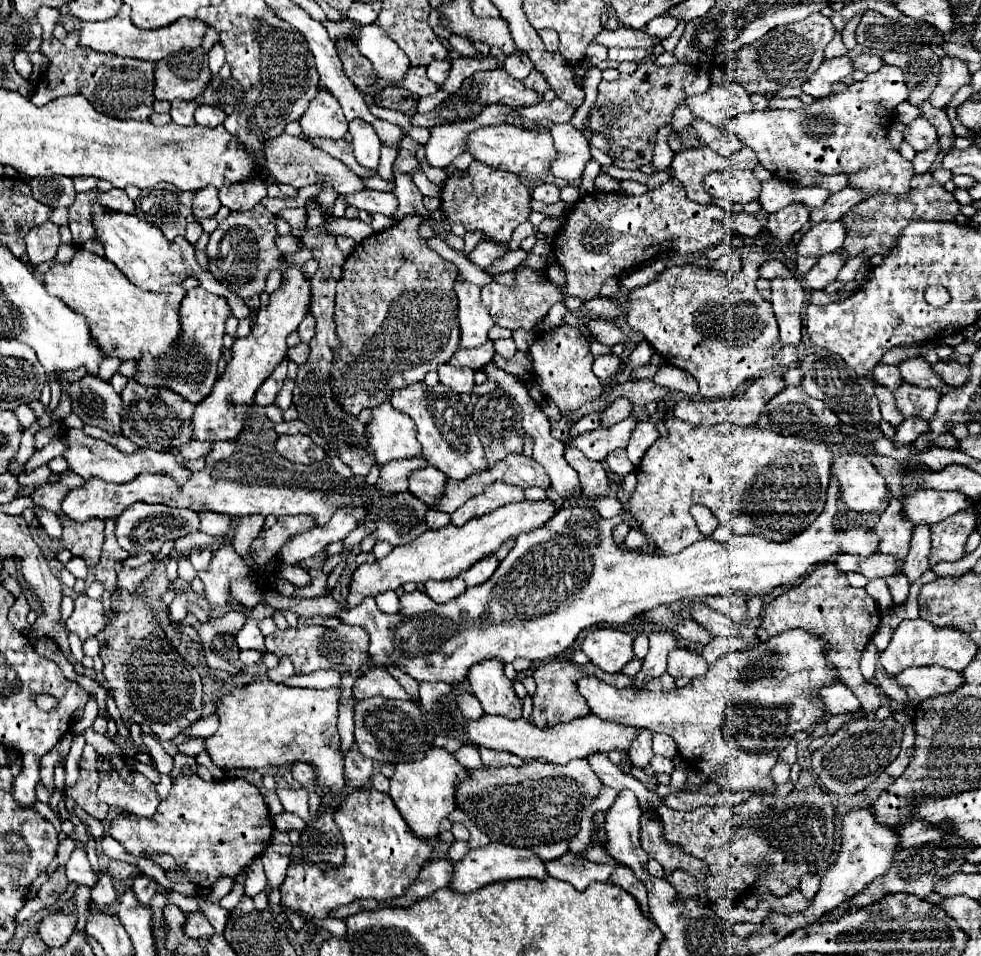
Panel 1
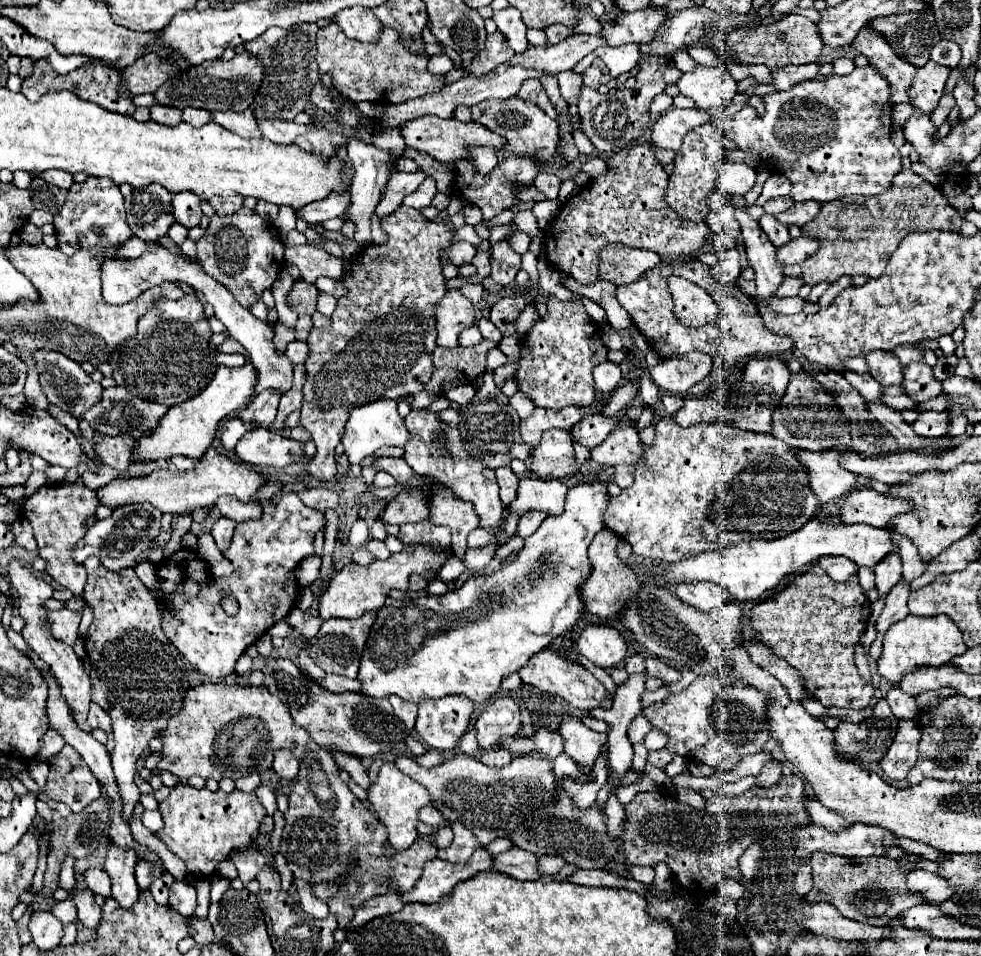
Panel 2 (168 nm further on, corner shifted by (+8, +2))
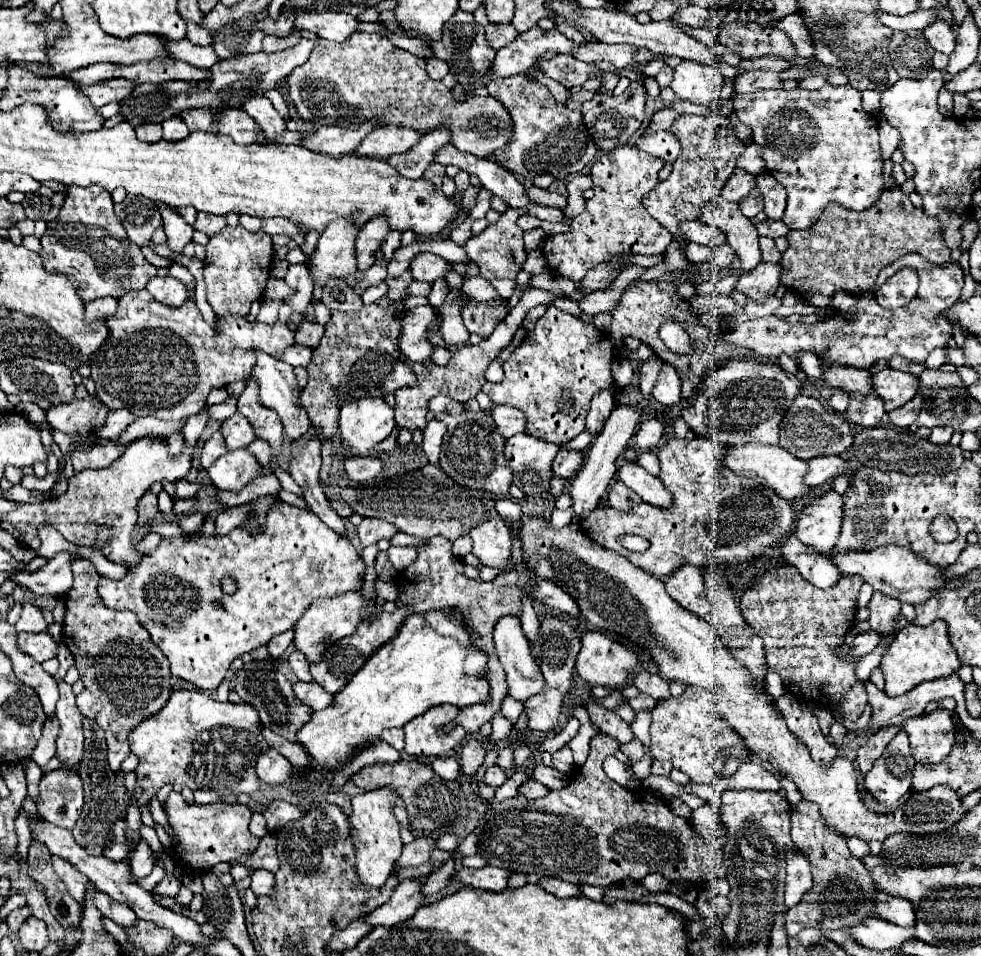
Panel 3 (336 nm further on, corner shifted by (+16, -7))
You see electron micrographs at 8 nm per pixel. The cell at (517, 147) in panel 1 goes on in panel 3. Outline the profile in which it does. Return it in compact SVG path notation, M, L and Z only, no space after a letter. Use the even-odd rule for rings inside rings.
M398 126L390 128L374 128L364 142L354 150L356 156L368 156L368 158L380 158L386 160L392 154L400 154L404 150L410 150L418 140L422 138L416 130L404 130Z

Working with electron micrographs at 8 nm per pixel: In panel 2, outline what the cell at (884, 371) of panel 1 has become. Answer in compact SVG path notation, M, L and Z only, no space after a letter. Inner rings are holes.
M846 371L844 377L852 383L852 387L866 399L866 401L880 401L882 399L882 385L870 373L852 373Z

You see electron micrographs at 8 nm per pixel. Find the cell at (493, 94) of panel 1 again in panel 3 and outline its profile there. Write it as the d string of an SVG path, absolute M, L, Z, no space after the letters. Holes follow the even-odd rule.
M488 24L486 26L486 40L492 44L494 50L500 50L502 46L508 46L518 38L518 30L512 24Z

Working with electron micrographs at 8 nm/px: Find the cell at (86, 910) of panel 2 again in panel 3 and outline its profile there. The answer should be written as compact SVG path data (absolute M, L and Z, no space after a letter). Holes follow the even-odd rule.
M52 856L52 866L56 870L56 874L64 880L66 890L78 900L84 902L84 886L86 886L86 876L80 874L70 862L66 862L64 858L56 858Z

